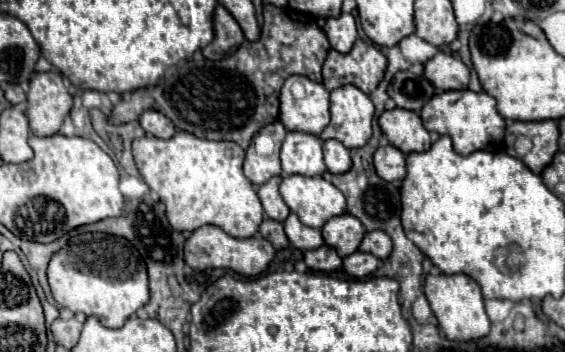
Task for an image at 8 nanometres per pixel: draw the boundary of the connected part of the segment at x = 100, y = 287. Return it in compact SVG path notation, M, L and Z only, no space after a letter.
M78 234L52 256L48 264L48 282L54 300L72 310L96 316L106 328L122 328L124 322L150 300L148 270L140 252L120 236Z

